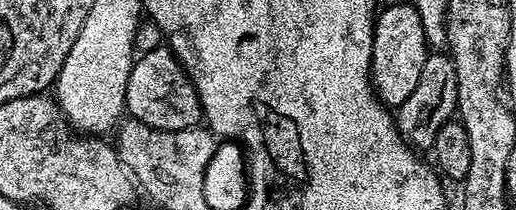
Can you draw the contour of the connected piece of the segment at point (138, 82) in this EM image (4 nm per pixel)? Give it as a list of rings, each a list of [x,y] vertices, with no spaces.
[[[166,46],[141,53],[133,61],[130,78],[127,79],[125,109],[131,119],[160,130],[192,128],[203,117],[201,102],[192,80],[171,49]]]

